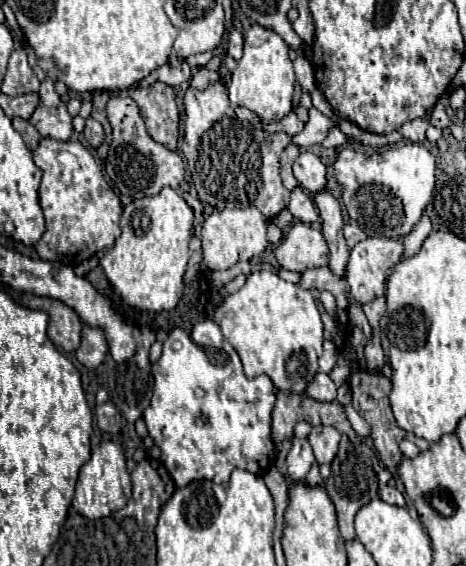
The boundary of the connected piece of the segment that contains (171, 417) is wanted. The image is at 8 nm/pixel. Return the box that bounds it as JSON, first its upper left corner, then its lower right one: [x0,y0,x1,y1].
[142,320,276,488]

